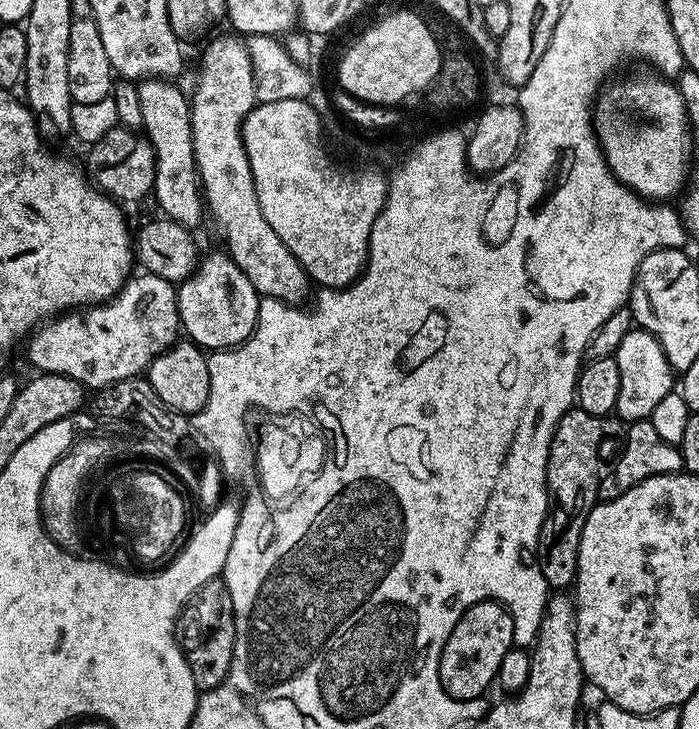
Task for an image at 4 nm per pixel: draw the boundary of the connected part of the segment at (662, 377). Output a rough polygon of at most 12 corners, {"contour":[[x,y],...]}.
{"contour":[[633,326],[614,355],[615,415],[649,419],[674,390],[658,338]]}

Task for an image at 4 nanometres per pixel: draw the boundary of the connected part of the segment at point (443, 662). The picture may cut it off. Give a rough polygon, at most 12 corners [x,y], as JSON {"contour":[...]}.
{"contour":[[495,600],[465,609],[440,659],[448,696],[499,677],[514,622]]}

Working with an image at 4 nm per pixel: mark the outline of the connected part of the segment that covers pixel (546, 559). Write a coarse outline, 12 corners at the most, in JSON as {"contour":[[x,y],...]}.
{"contour":[[569,408],[548,455],[540,569],[575,585],[605,421]]}

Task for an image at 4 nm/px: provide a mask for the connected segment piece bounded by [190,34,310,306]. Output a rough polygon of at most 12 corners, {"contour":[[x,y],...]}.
{"contour":[[246,43],[204,48],[190,92],[196,171],[226,251],[261,297],[305,303],[308,273],[258,206],[242,138]]}

